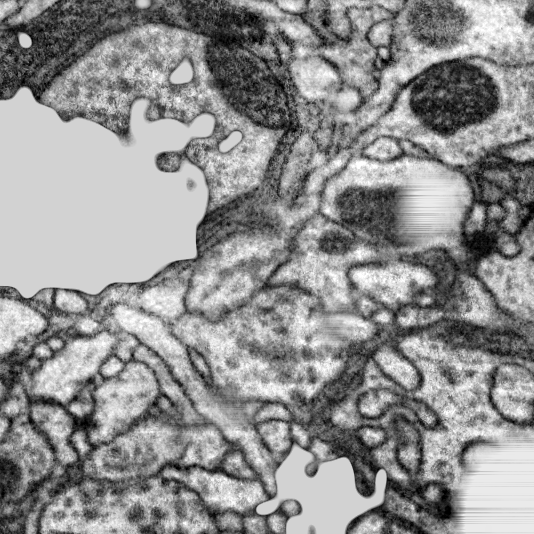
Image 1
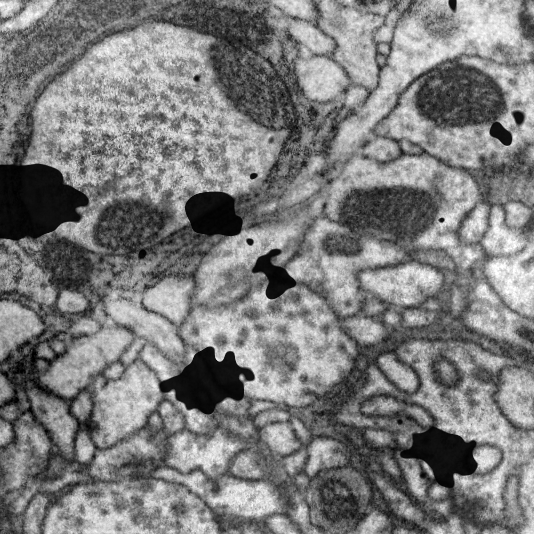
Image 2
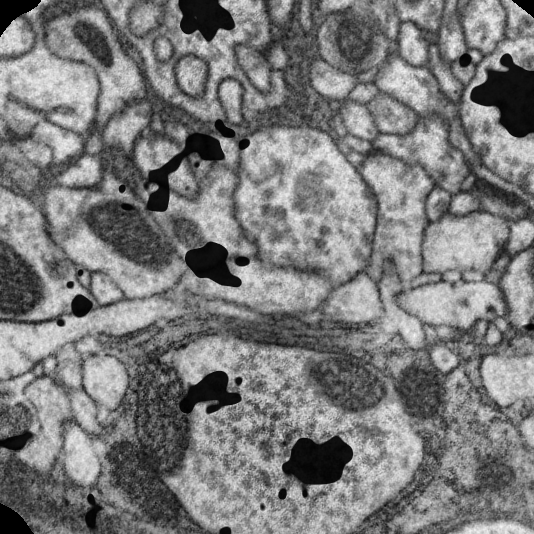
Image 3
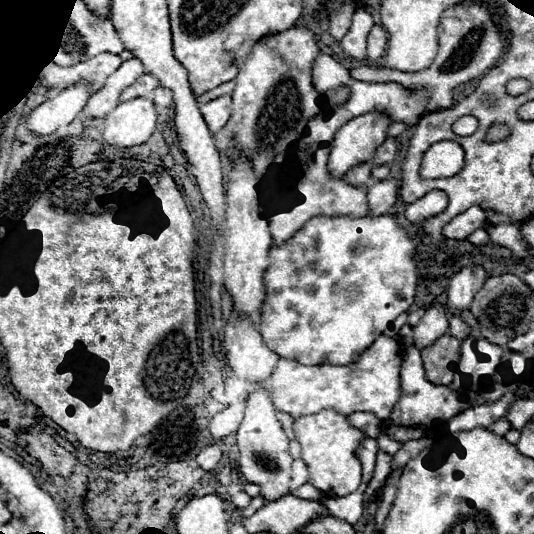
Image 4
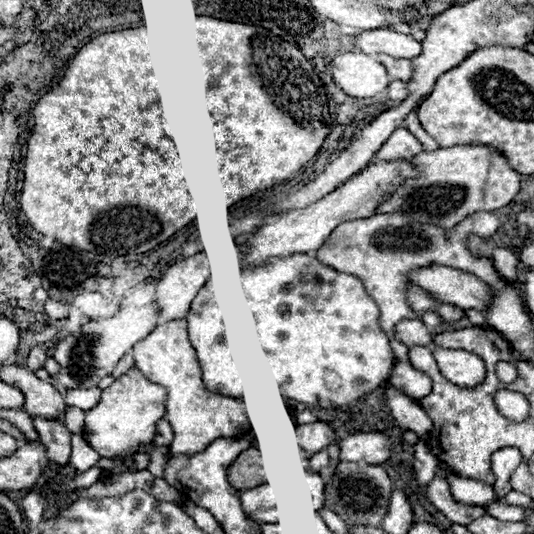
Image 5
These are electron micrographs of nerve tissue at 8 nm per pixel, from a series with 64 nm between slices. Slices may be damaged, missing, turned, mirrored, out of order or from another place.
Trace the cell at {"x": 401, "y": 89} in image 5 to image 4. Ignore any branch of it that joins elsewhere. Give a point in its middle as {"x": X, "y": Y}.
{"x": 162, "y": 97}

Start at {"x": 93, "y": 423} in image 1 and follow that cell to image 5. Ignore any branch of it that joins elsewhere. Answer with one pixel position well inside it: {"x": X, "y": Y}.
{"x": 129, "y": 416}

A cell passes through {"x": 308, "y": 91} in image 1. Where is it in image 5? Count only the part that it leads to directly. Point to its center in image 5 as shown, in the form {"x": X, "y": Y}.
{"x": 362, "y": 76}

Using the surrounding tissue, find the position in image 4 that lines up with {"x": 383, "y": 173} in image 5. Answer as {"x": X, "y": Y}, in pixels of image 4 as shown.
{"x": 234, "y": 140}

